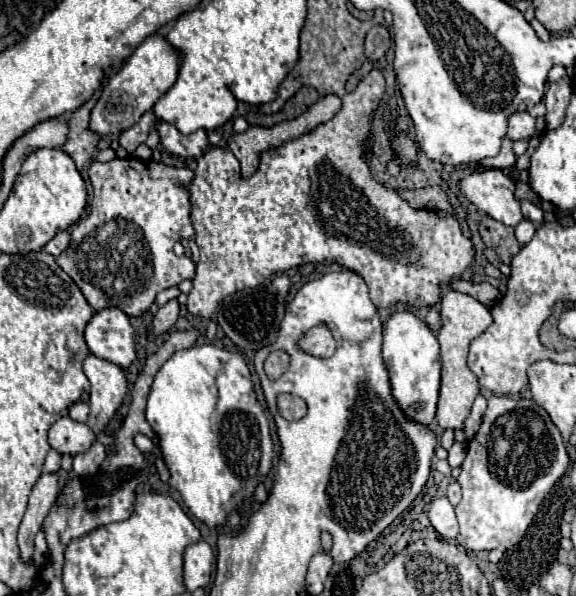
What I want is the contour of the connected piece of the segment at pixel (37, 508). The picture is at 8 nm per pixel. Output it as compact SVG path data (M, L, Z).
M42 474L30 494L30 504L28 504L28 510L20 524L20 530L18 530L20 558L26 564L34 564L34 560L32 560L34 536L42 528L42 520L46 518L46 512L50 512L52 504L56 502L58 492L60 492L60 488L58 488L56 474Z

